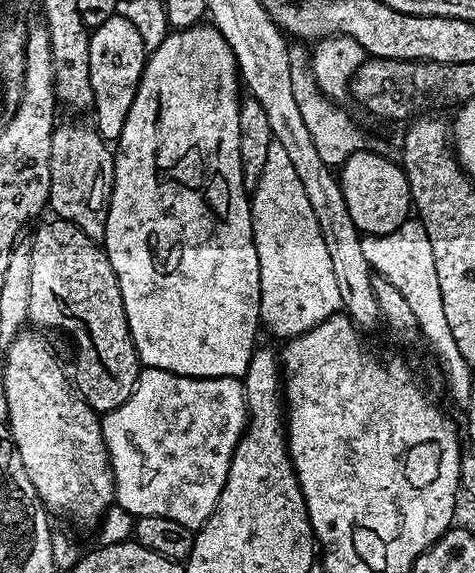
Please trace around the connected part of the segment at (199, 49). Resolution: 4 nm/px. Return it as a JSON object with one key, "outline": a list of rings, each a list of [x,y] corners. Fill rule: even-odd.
{"outline":[[[196,25],[194,27],[184,27],[182,29],[172,30],[166,37],[165,41],[161,41],[161,45],[155,47],[147,56],[147,64],[143,67],[143,79],[139,83],[137,89],[137,97],[133,101],[132,108],[129,109],[129,117],[125,117],[125,129],[121,129],[121,137],[117,140],[117,150],[115,151],[115,184],[113,185],[113,193],[111,194],[111,204],[109,205],[109,217],[107,218],[107,232],[101,240],[102,246],[105,248],[109,261],[113,265],[113,273],[119,282],[121,289],[121,297],[125,305],[125,317],[129,325],[129,333],[131,340],[135,346],[135,351],[139,354],[139,361],[143,367],[152,367],[153,369],[165,369],[172,371],[178,375],[187,375],[191,379],[208,379],[209,377],[233,377],[239,379],[246,375],[249,369],[249,361],[257,350],[255,338],[261,332],[261,324],[259,321],[259,306],[261,305],[261,277],[259,276],[259,254],[255,248],[255,234],[253,233],[253,225],[251,224],[251,201],[249,192],[243,186],[243,170],[241,169],[241,121],[239,120],[239,104],[241,102],[241,94],[239,95],[239,87],[241,91],[241,80],[239,77],[239,66],[235,63],[235,54],[233,49],[229,49],[229,45],[225,41],[225,37],[219,32],[214,25]]]}

